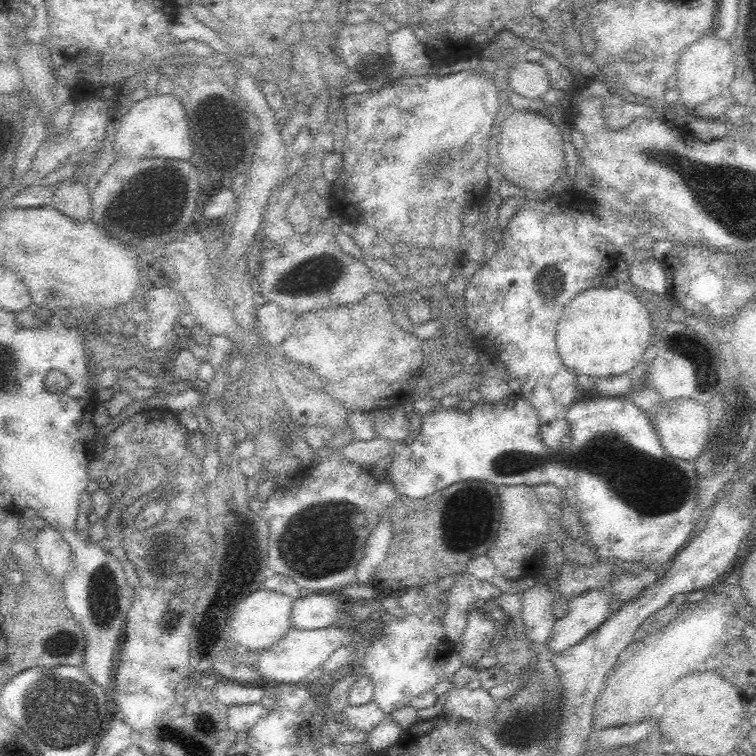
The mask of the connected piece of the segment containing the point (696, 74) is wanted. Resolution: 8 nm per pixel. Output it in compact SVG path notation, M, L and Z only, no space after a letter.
M710 34L700 38L700 42L694 42L678 62L678 110L690 106L696 108L698 104L710 100L712 96L720 94L724 88L732 85L735 79L735 61L732 56L732 48L728 41L724 42L721 38Z

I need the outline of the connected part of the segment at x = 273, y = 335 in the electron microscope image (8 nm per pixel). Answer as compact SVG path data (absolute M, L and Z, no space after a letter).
M268 302L258 306L260 316L256 320L256 330L264 338L264 342L270 342L272 346L280 344L295 323L296 316L292 312L282 310L280 306Z

